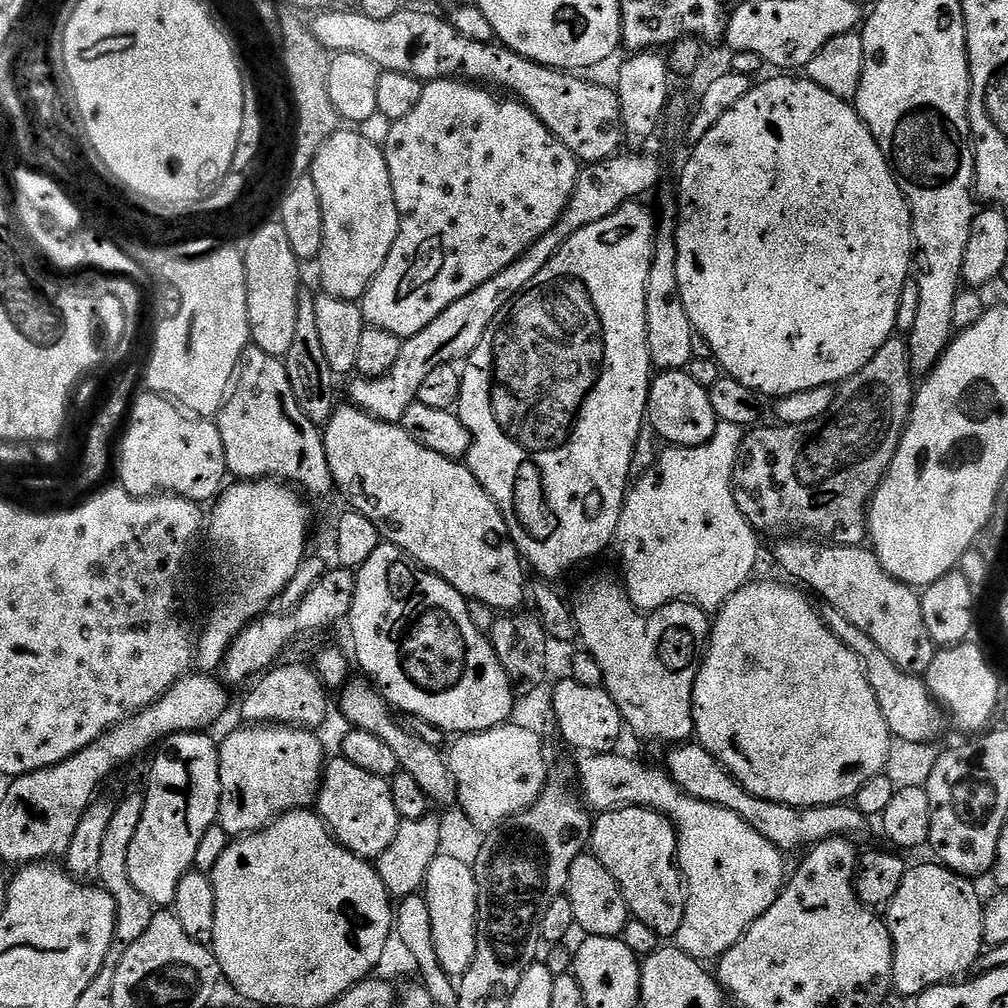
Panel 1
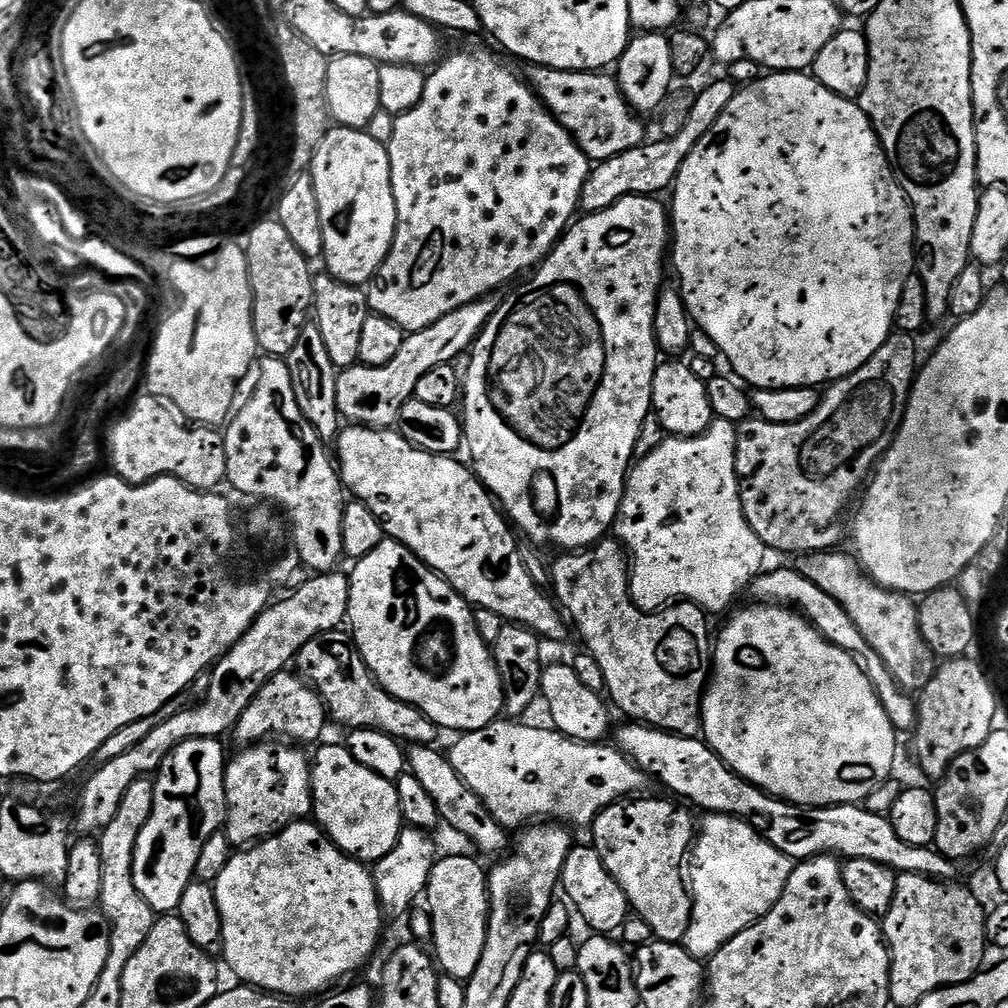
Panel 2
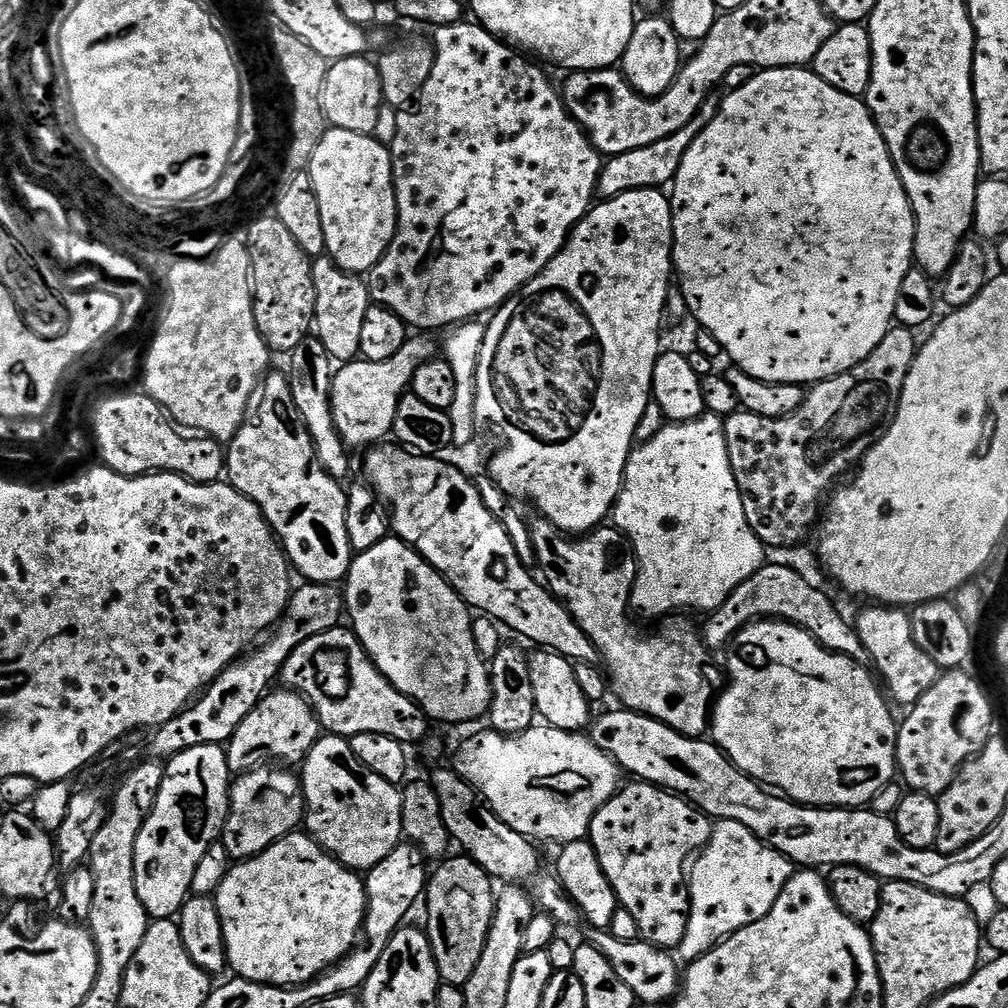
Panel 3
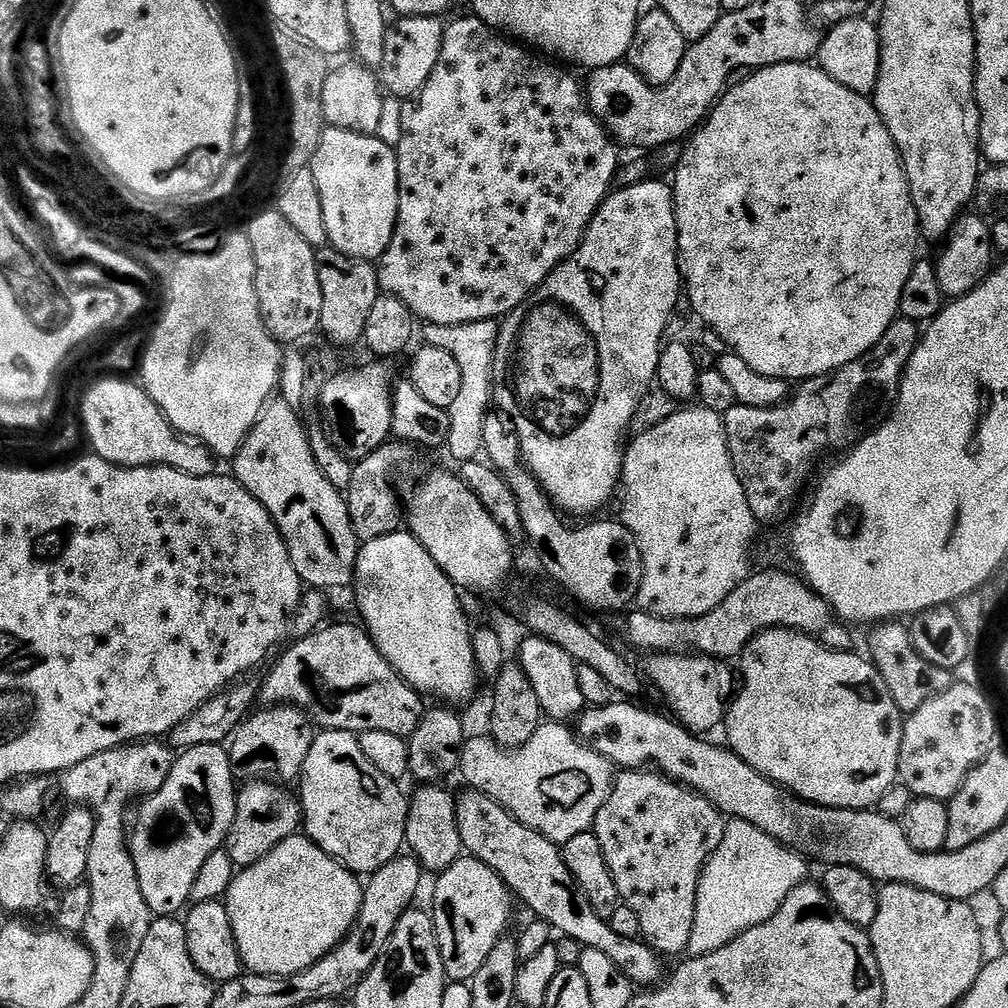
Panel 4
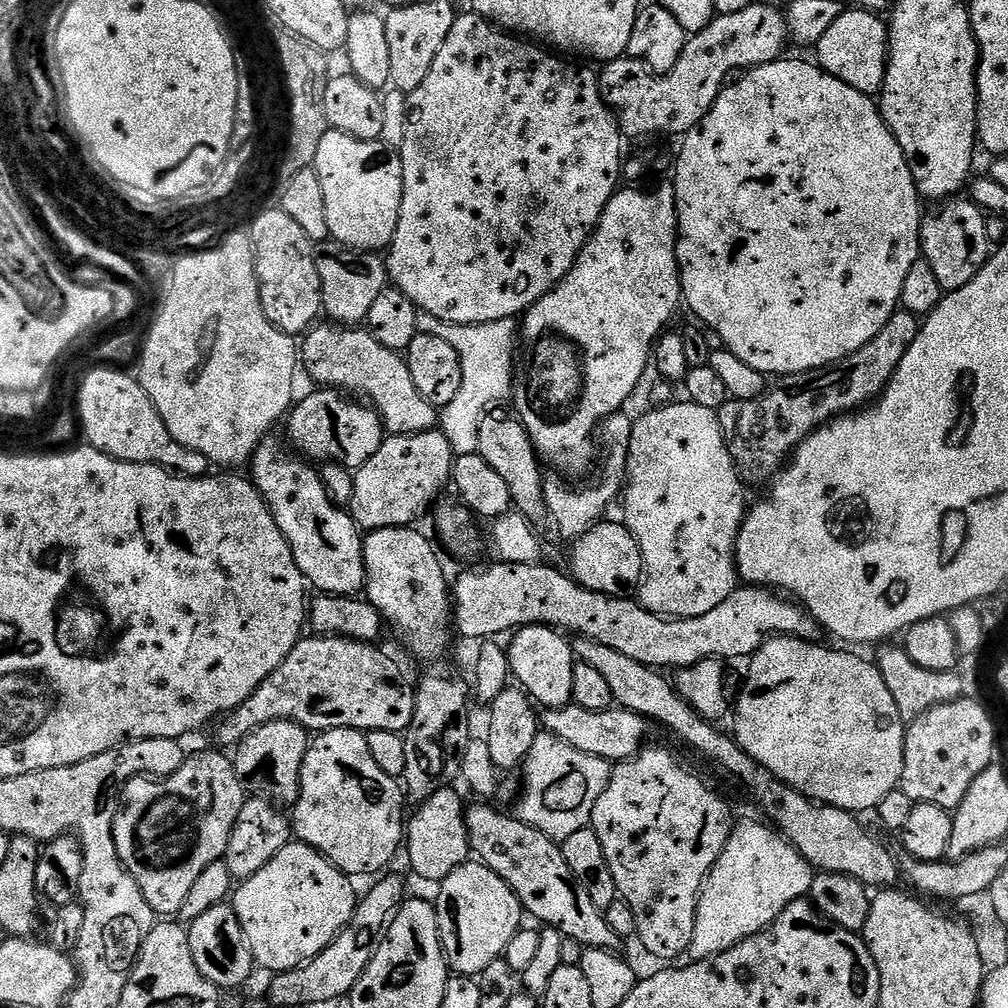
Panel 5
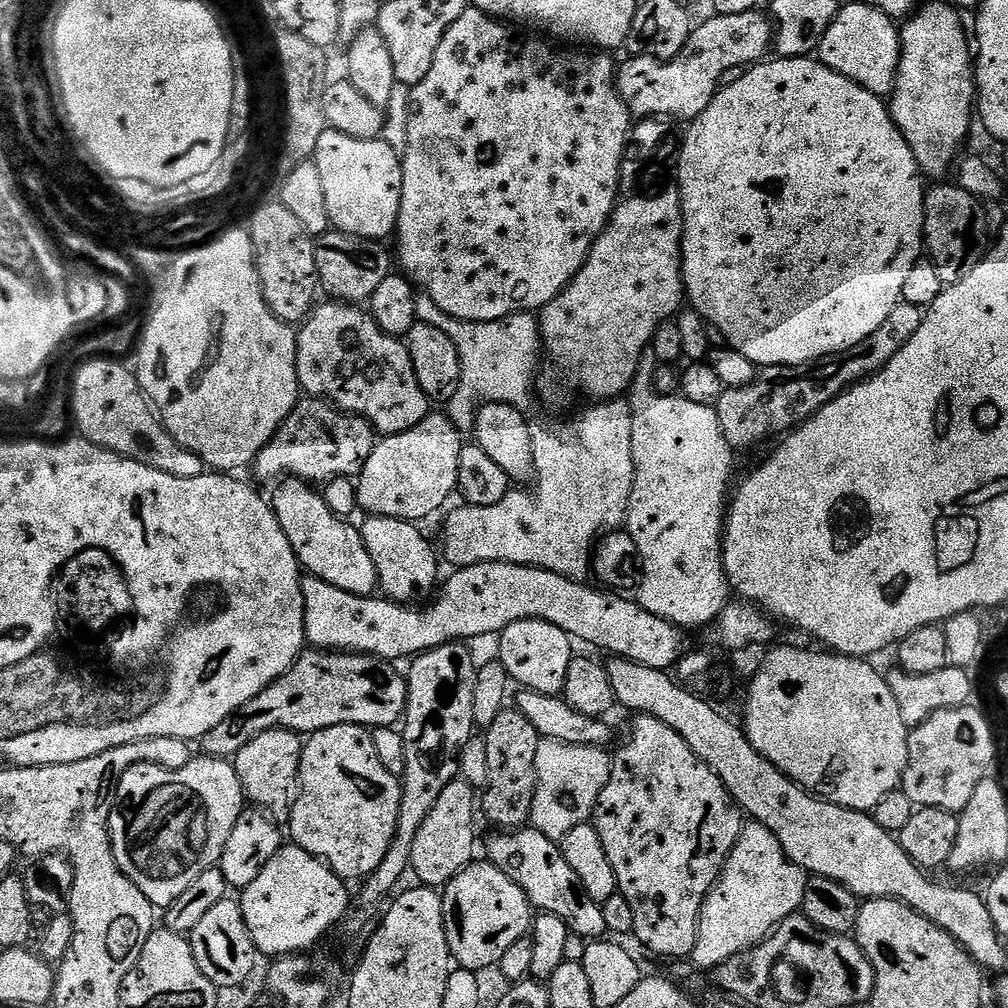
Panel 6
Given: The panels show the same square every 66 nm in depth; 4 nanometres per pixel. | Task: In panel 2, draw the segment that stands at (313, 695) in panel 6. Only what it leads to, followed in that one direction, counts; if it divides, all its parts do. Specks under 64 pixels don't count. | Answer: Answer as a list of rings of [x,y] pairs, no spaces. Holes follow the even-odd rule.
[[[347,631],[327,632],[300,648],[294,661],[299,675],[307,680],[324,699],[324,706],[333,721],[345,724],[345,729],[377,728],[408,746],[435,745],[438,729],[422,710],[394,698],[372,676],[355,643],[349,642]]]

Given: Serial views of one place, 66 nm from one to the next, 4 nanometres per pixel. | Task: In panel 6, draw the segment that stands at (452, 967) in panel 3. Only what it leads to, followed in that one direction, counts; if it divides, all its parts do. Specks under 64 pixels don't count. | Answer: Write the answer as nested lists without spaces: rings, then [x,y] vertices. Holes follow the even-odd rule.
[[[473,862],[466,865],[456,877],[444,885],[442,889],[444,898],[444,925],[446,926],[446,942],[452,951],[452,959],[461,968],[477,974],[483,973],[483,968],[495,969],[499,965],[502,954],[514,946],[514,942],[525,939],[529,935],[534,909],[532,903],[526,898],[524,891],[502,870],[487,862]]]

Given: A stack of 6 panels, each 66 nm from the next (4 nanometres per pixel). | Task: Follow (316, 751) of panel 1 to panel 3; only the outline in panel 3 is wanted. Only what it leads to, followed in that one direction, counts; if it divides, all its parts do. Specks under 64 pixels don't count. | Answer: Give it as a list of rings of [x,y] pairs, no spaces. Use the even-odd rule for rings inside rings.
[[[261,766],[252,771],[237,775],[231,781],[228,793],[228,817],[224,823],[222,842],[233,861],[249,860],[262,850],[274,846],[282,838],[297,831],[304,824],[304,793],[297,773],[284,766]]]

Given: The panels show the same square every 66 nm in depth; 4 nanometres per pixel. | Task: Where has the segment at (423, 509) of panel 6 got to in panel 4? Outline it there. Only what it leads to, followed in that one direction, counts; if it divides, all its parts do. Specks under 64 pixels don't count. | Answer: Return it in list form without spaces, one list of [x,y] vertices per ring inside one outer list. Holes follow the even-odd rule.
[[[389,442],[374,450],[374,454],[370,454],[364,460],[353,463],[346,499],[350,522],[354,526],[357,541],[382,538],[391,532],[401,531],[402,500],[396,497],[396,488],[392,485],[392,479],[395,478],[399,468],[404,468],[411,462],[412,452],[413,449],[403,442]]]

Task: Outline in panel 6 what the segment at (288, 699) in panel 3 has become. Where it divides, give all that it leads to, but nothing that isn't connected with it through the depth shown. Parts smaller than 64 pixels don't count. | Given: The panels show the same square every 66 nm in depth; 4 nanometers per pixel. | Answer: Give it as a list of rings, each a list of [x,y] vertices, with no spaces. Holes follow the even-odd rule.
[[[275,728],[274,730],[266,730],[262,734],[255,736],[250,742],[246,742],[246,746],[242,746],[242,750],[234,758],[236,773],[240,779],[240,785],[245,797],[251,803],[253,800],[256,803],[253,805],[259,811],[271,816],[277,822],[287,821],[294,810],[294,802],[298,802],[298,794],[300,793],[300,763],[302,762],[304,746],[305,741],[289,728]]]

